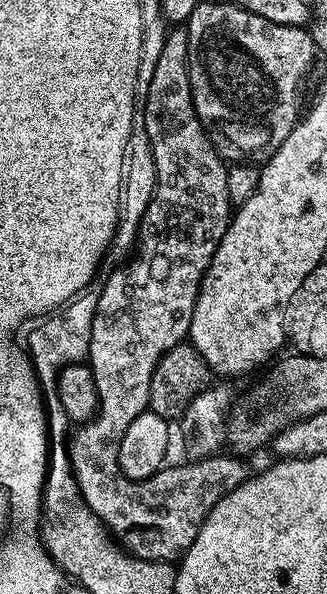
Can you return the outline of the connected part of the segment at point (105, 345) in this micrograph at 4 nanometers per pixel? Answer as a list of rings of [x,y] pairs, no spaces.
[[[175,25],[168,30],[167,40],[165,45],[161,45],[161,57],[157,57],[157,65],[153,65],[153,81],[149,81],[149,93],[141,103],[141,126],[145,129],[145,133],[149,137],[149,145],[153,153],[153,161],[155,162],[155,192],[149,201],[149,205],[145,209],[142,221],[139,222],[139,234],[137,236],[137,248],[139,252],[135,255],[135,260],[128,267],[119,267],[107,280],[103,283],[103,288],[97,291],[95,301],[95,316],[93,317],[93,325],[91,326],[91,336],[89,337],[89,353],[87,354],[86,362],[91,369],[91,375],[95,378],[95,388],[99,394],[99,410],[96,411],[94,419],[88,419],[86,423],[78,428],[79,432],[71,439],[71,455],[69,454],[69,466],[74,474],[79,491],[83,495],[83,499],[89,505],[91,512],[98,517],[107,527],[107,530],[112,532],[120,547],[127,552],[128,555],[136,555],[138,559],[152,559],[158,563],[174,564],[182,559],[184,553],[189,549],[189,545],[193,545],[193,541],[197,537],[197,533],[201,529],[201,525],[205,521],[205,517],[209,517],[209,513],[213,509],[213,505],[217,505],[217,501],[221,501],[221,497],[225,497],[233,489],[237,489],[249,477],[249,470],[234,454],[223,455],[224,453],[216,453],[206,459],[198,460],[197,467],[199,471],[191,471],[188,475],[183,475],[179,479],[179,491],[166,491],[159,484],[159,481],[150,479],[130,479],[125,477],[125,473],[121,473],[121,465],[119,464],[119,450],[121,449],[121,437],[125,433],[125,429],[129,429],[129,421],[133,421],[133,417],[137,417],[142,411],[148,410],[149,407],[149,389],[153,381],[153,369],[157,369],[157,365],[161,361],[161,357],[169,349],[173,349],[178,343],[184,342],[190,336],[191,322],[193,321],[193,309],[197,305],[197,293],[199,292],[199,282],[203,280],[203,274],[209,269],[209,265],[213,261],[213,253],[217,253],[217,245],[221,241],[221,237],[225,237],[227,227],[231,224],[233,214],[233,204],[229,197],[229,185],[227,184],[227,168],[222,154],[217,150],[214,143],[211,142],[211,137],[207,130],[203,128],[203,122],[199,120],[199,115],[195,111],[193,105],[193,97],[191,96],[191,86],[189,85],[189,73],[187,72],[187,29],[183,25]]]

